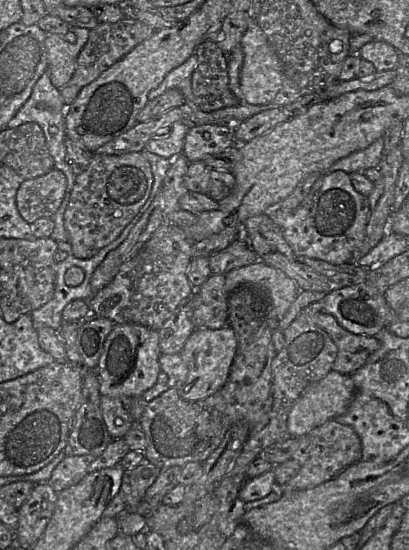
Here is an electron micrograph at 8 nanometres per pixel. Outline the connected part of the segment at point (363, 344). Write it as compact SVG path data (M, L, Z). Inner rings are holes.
M324 311L313 315L313 322L326 331L336 344L337 356L333 362L332 370L339 373L350 375L361 368L366 363L368 357L380 347L380 342L376 337L351 333L343 328L333 315Z

